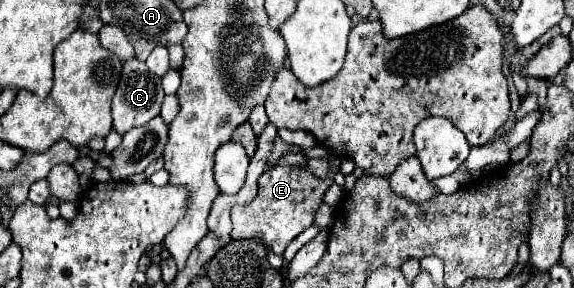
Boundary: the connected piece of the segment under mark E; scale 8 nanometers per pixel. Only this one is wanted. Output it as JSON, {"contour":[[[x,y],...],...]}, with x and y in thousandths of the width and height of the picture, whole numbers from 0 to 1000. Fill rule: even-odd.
{"contour":[[[578,569],[571,622],[563,625],[549,615],[531,580],[483,573],[465,587],[451,615],[451,677],[437,705],[409,712],[402,726],[402,767],[406,767],[402,830],[423,837],[437,823],[455,823],[465,865],[472,865],[479,885],[493,885],[500,851],[535,788],[545,781],[545,753],[563,705],[563,670],[582,632],[585,594],[585,580]]]}

